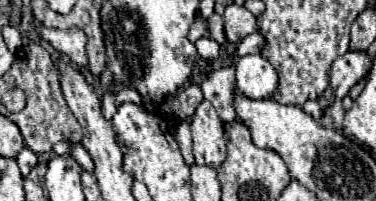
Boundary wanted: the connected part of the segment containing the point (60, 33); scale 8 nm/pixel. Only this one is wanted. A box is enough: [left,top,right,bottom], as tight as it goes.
[38,28,88,68]

